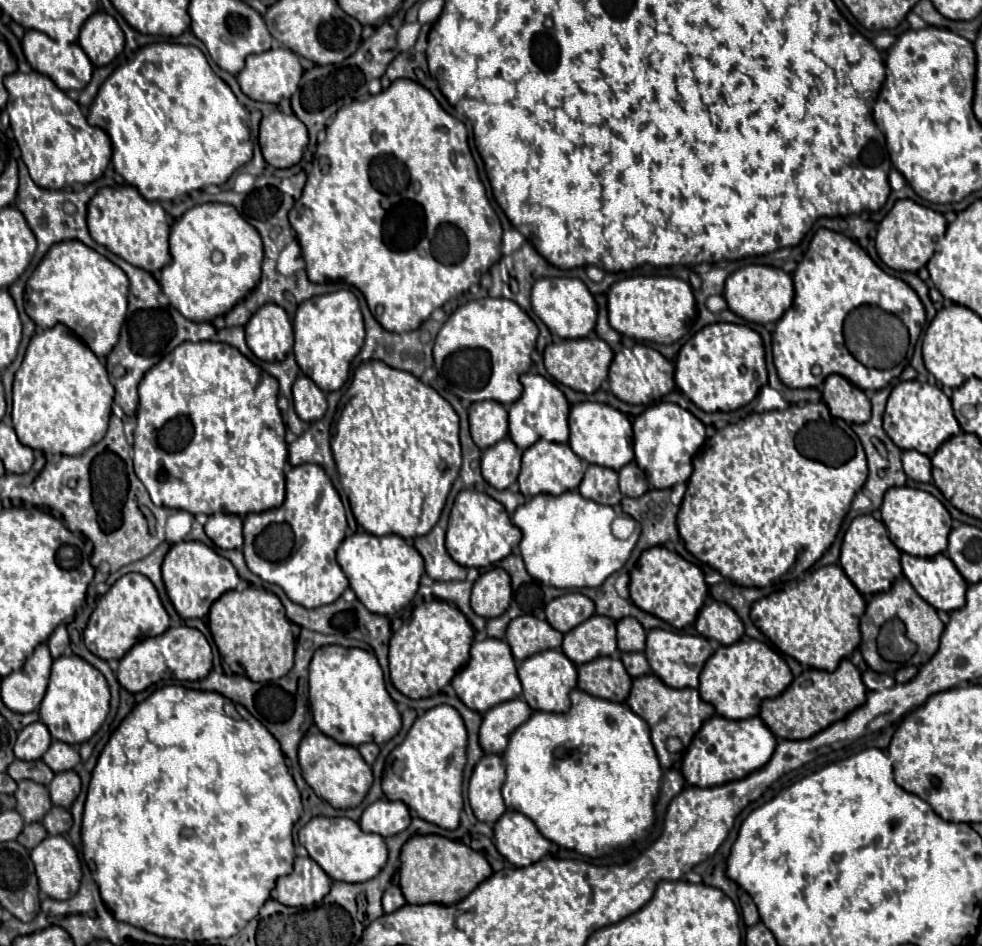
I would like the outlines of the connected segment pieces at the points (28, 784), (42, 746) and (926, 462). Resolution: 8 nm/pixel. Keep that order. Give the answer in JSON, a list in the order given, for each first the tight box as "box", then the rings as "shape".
[{"box":[16,780,52,824],"shape":[[[20,780],[18,790],[16,790],[16,812],[24,818],[26,824],[30,822],[40,822],[48,808],[52,808],[50,794],[44,784],[38,784],[34,780]]]},{"box":[14,722,52,760],"shape":[[[34,722],[18,732],[18,740],[14,744],[14,754],[20,760],[38,760],[48,750],[50,742],[52,742],[52,736],[50,736],[46,724]]]},{"box":[902,450,932,482],"shape":[[[904,450],[902,452],[902,466],[904,466],[906,476],[910,476],[916,482],[930,482],[932,480],[930,458],[916,452],[916,450]]]}]

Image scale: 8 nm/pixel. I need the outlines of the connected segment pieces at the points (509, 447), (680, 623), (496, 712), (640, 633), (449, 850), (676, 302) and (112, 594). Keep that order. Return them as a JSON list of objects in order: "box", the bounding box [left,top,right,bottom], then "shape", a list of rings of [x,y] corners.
[{"box":[482,438,522,490],"shape":[[[502,438],[482,452],[482,476],[496,490],[506,490],[516,482],[520,472],[522,450],[510,440]]]},{"box":[630,546,709,628],"shape":[[[664,546],[644,550],[636,568],[630,572],[630,600],[640,610],[652,612],[652,616],[662,618],[674,628],[686,628],[696,620],[708,592],[709,586],[702,570],[696,564],[684,560],[680,554],[666,550]]]},{"box":[480,700,532,754],"shape":[[[506,700],[494,708],[490,708],[484,718],[482,718],[482,726],[480,726],[480,746],[486,754],[502,754],[506,750],[508,738],[510,734],[524,724],[530,718],[532,710],[530,706],[520,700]]]},{"box":[616,616,646,652],"shape":[[[628,616],[620,620],[616,625],[617,646],[620,652],[644,652],[644,642],[646,642],[646,632],[642,624]]]},{"box":[398,834,493,904],"shape":[[[416,834],[402,846],[398,874],[400,888],[410,904],[454,904],[456,900],[468,896],[476,884],[484,882],[493,874],[493,870],[480,852],[468,848],[462,842],[438,834]]]},{"box":[608,276,696,344],"shape":[[[634,276],[618,280],[608,290],[610,326],[630,338],[656,344],[672,344],[684,334],[686,322],[696,314],[694,294],[688,282],[672,276]]]},{"box":[84,572,170,660],"shape":[[[130,572],[118,578],[112,588],[104,596],[100,596],[96,610],[90,614],[88,626],[84,628],[84,644],[92,654],[100,656],[102,660],[120,660],[136,642],[158,636],[168,626],[170,616],[164,610],[154,584],[146,576]]]}]

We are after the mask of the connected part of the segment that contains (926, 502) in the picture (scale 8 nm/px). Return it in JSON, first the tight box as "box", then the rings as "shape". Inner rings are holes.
{"box":[880,486,952,556],"shape":[[[894,486],[884,494],[884,504],[880,510],[882,510],[882,522],[888,528],[890,540],[898,550],[912,556],[936,556],[946,552],[948,532],[952,528],[952,516],[942,506],[942,502],[932,494],[918,488]]]}

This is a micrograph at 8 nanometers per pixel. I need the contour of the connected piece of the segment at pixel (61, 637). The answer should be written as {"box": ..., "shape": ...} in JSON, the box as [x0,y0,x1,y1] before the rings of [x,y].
{"box":[48,626,70,658],"shape":[[[58,626],[54,632],[52,632],[52,636],[48,638],[48,648],[50,648],[50,652],[52,652],[52,656],[54,658],[58,658],[58,656],[62,656],[62,652],[64,652],[64,648],[68,646],[68,642],[70,642],[70,638],[68,638],[68,630],[66,630],[66,626]]]}

